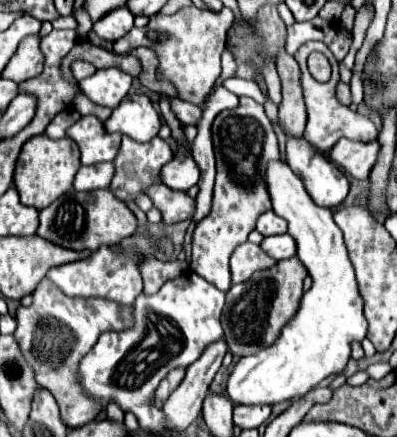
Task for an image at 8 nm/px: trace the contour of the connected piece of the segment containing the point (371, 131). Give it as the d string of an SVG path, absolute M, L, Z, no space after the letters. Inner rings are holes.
M309 41L305 43L297 53L295 53L295 59L301 67L301 85L303 85L303 93L305 93L305 105L307 105L307 113L309 113L309 119L307 119L307 129L303 133L305 141L309 141L311 145L319 147L321 151L331 151L331 147L341 139L341 137L347 137L351 141L373 141L377 139L377 129L373 125L373 121L369 117L363 117L355 111L351 111L349 107L341 105L337 99L335 99L335 85L339 81L339 61L333 57L331 49L321 43L321 41ZM313 51L321 51L329 61L331 61L331 67L333 67L333 75L327 83L319 83L311 77L309 69L307 69L307 55L313 53Z

